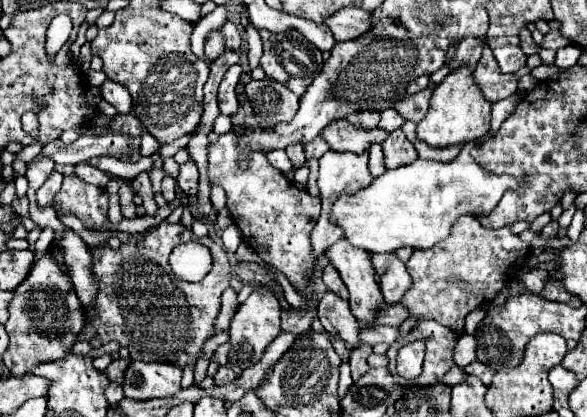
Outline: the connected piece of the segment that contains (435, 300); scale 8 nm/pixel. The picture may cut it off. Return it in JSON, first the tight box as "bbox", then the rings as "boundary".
{"bbox":[402,216,529,332],"boundary":[[[462,216],[452,234],[428,250],[414,250],[406,268],[414,280],[412,288],[404,294],[402,306],[410,318],[418,322],[436,320],[454,332],[464,330],[464,318],[486,302],[492,302],[498,292],[518,276],[518,260],[529,251],[529,244],[510,232],[510,226],[500,230],[484,228],[476,218]]]}

